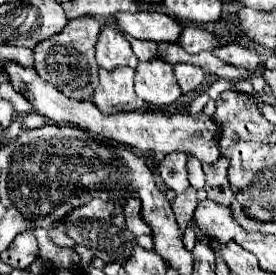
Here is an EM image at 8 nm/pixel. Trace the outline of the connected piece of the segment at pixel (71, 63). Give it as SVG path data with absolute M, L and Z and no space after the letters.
M82 16L78 20L70 20L62 34L54 34L46 42L38 42L34 46L34 68L38 76L50 84L54 84L64 96L74 100L90 100L98 86L98 68L94 60L94 46L100 32L100 22L94 16Z

